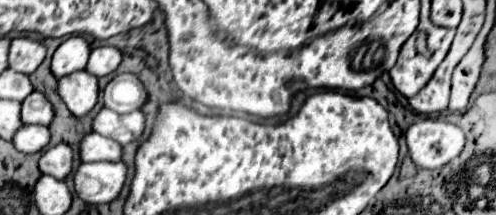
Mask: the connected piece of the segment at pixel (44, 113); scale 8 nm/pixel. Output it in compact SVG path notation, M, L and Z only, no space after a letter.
M33 91L25 101L21 103L21 121L23 123L37 123L37 125L49 125L53 119L53 109L43 93Z

